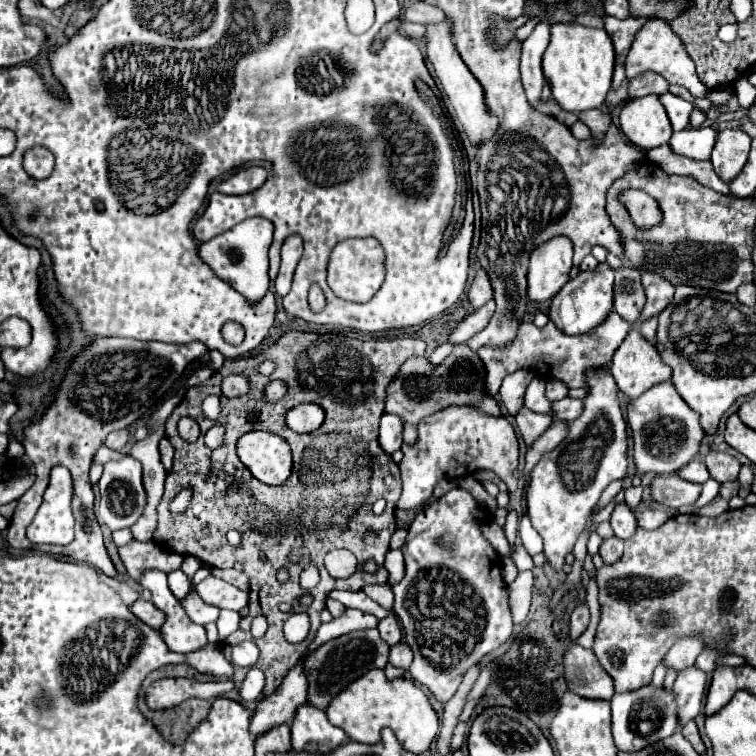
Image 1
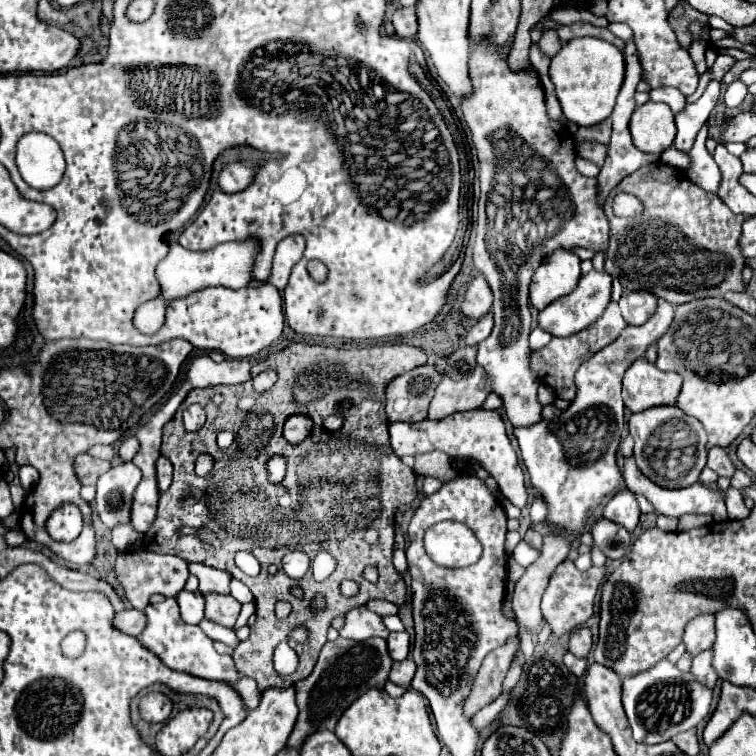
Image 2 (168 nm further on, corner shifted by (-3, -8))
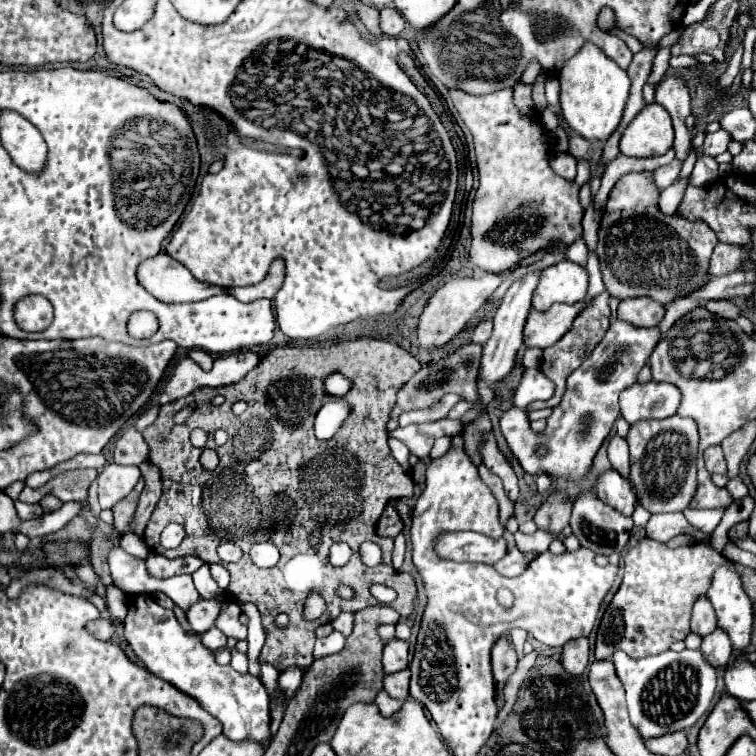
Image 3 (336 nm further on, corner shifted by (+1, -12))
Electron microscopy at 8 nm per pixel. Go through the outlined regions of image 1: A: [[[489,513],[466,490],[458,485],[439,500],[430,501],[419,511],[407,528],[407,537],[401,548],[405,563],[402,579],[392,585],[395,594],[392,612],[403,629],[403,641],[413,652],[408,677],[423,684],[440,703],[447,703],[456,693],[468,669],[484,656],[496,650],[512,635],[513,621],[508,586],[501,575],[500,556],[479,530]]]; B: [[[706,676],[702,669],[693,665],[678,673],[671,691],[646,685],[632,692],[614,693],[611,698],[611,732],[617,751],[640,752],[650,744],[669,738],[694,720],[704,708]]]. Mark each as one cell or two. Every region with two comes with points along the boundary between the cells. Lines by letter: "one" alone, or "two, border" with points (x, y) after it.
A: one
B: two, border (671, 691), (676, 706), (675, 716), (679, 729)

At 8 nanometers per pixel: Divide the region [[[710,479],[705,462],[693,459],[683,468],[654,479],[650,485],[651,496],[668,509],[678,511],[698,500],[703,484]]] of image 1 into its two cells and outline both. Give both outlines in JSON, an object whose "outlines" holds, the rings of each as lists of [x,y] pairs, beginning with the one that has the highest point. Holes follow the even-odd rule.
{"outlines":[[[[696,459],[691,460],[683,468],[671,472],[671,475],[678,478],[682,477],[684,480],[700,485],[703,485],[710,479],[710,473],[708,473],[708,467],[706,467],[705,462],[700,462],[700,460]]],[[[665,475],[654,479],[650,485],[651,496],[657,502],[666,504],[668,509],[678,511],[698,500],[703,485],[689,482],[673,475]]]]}

